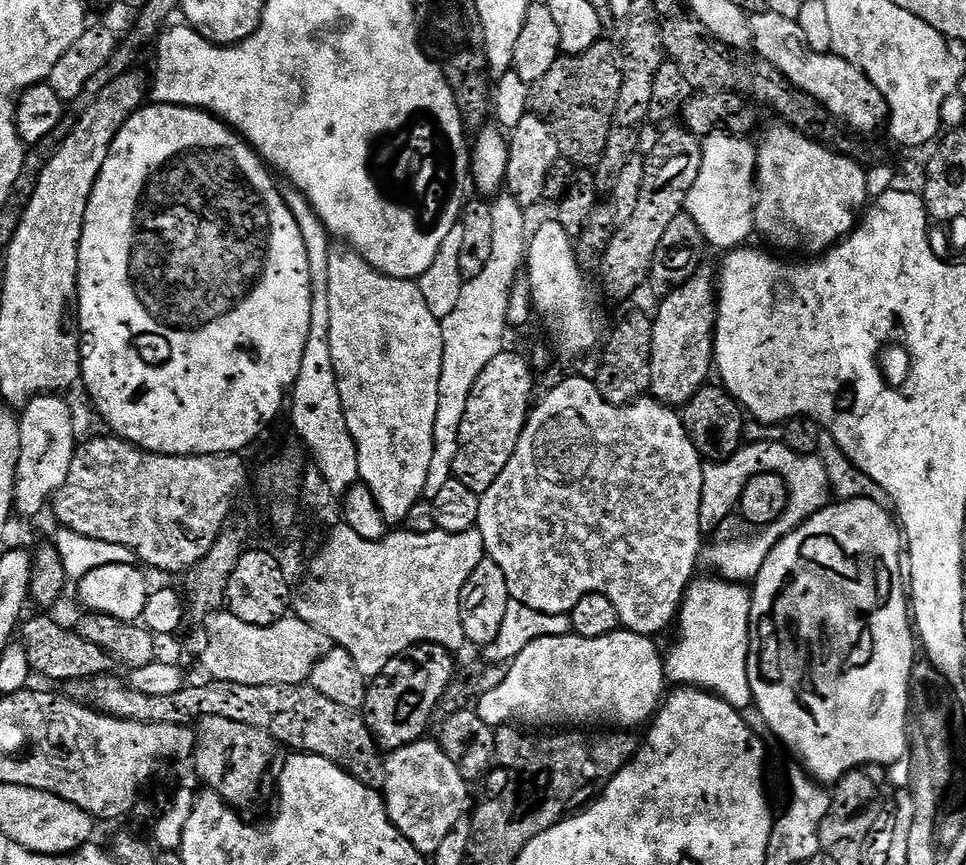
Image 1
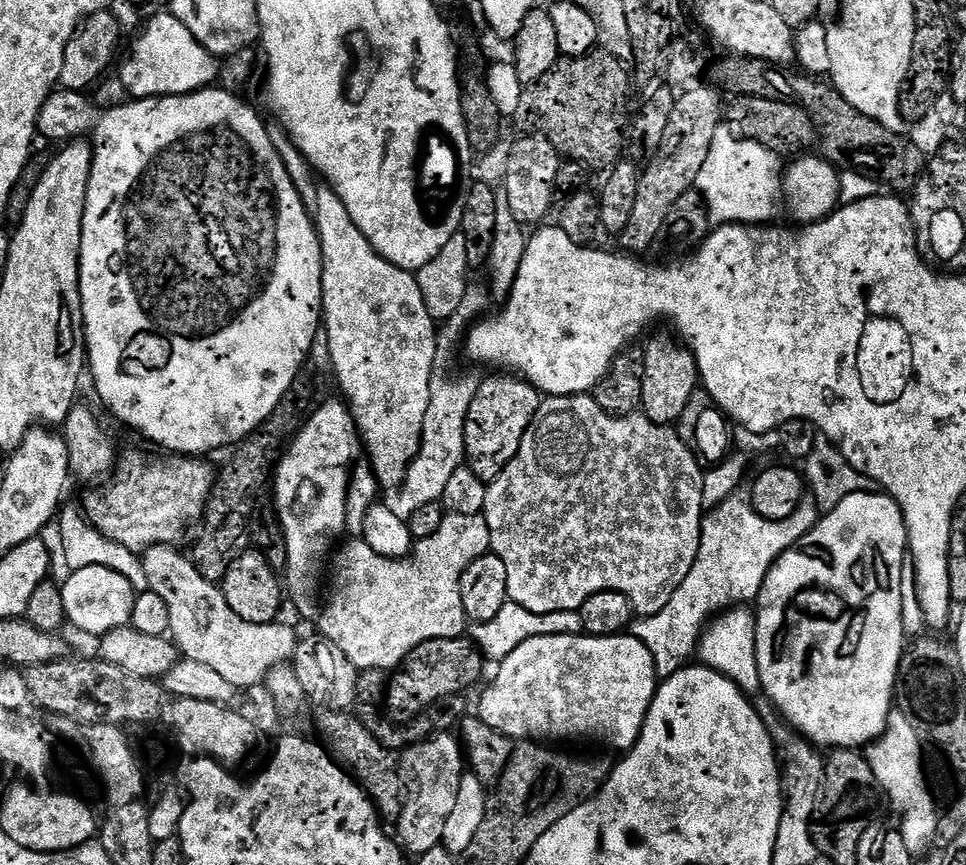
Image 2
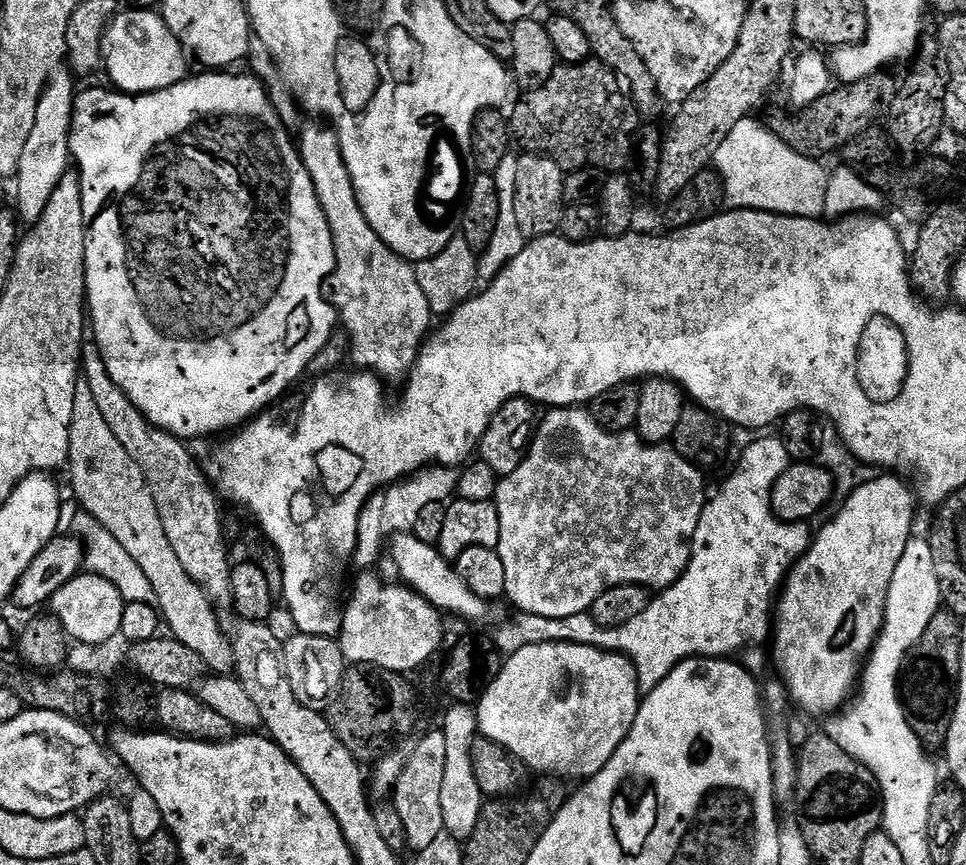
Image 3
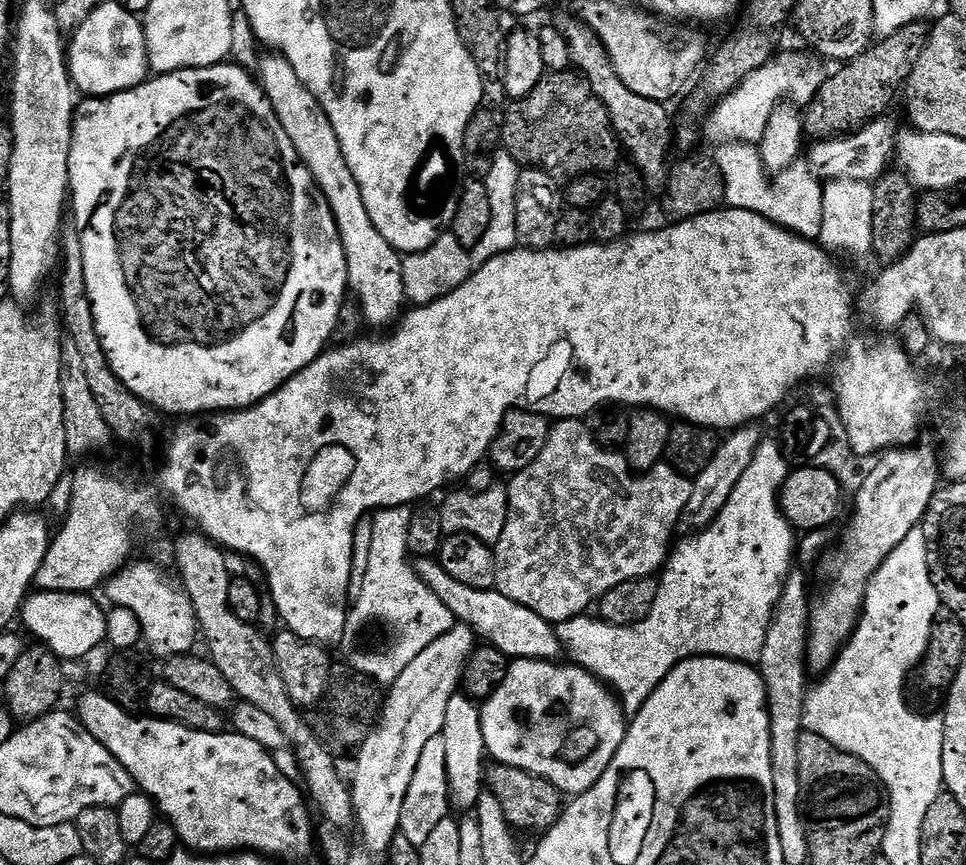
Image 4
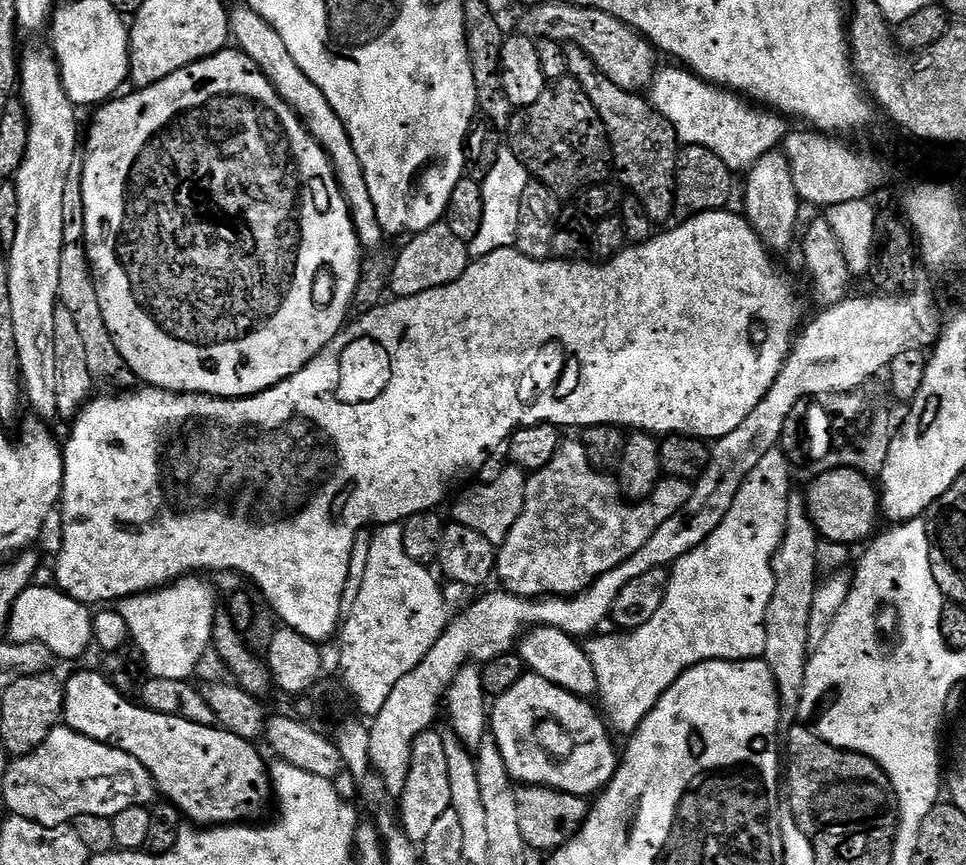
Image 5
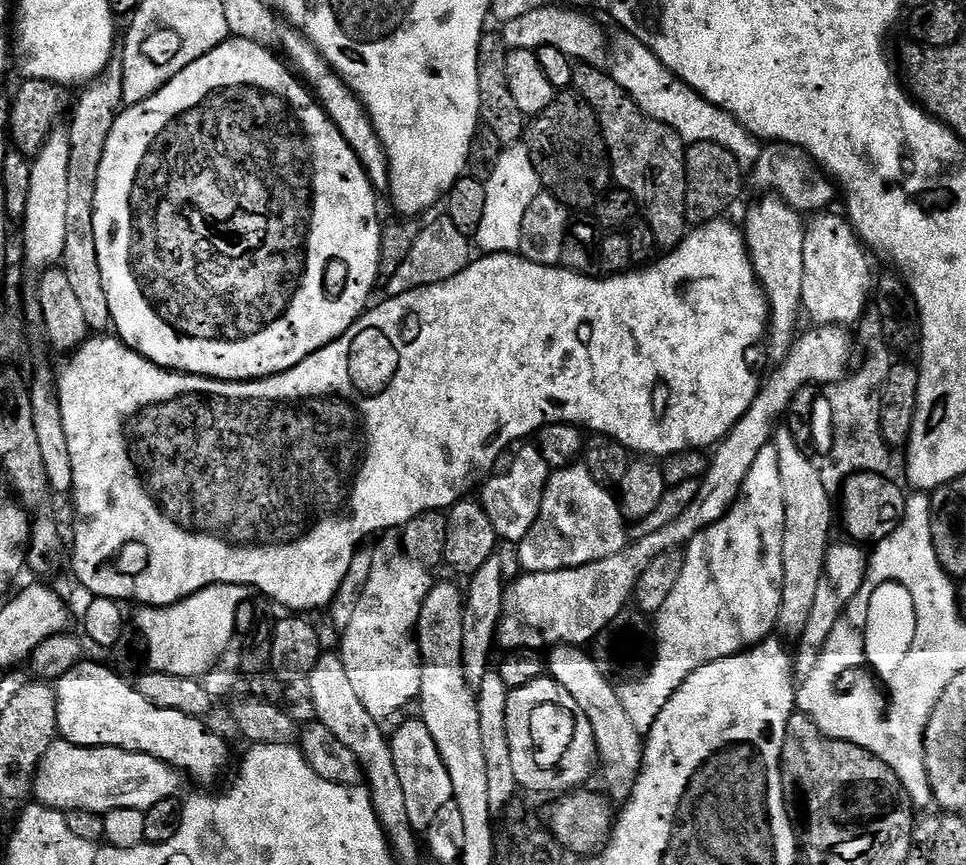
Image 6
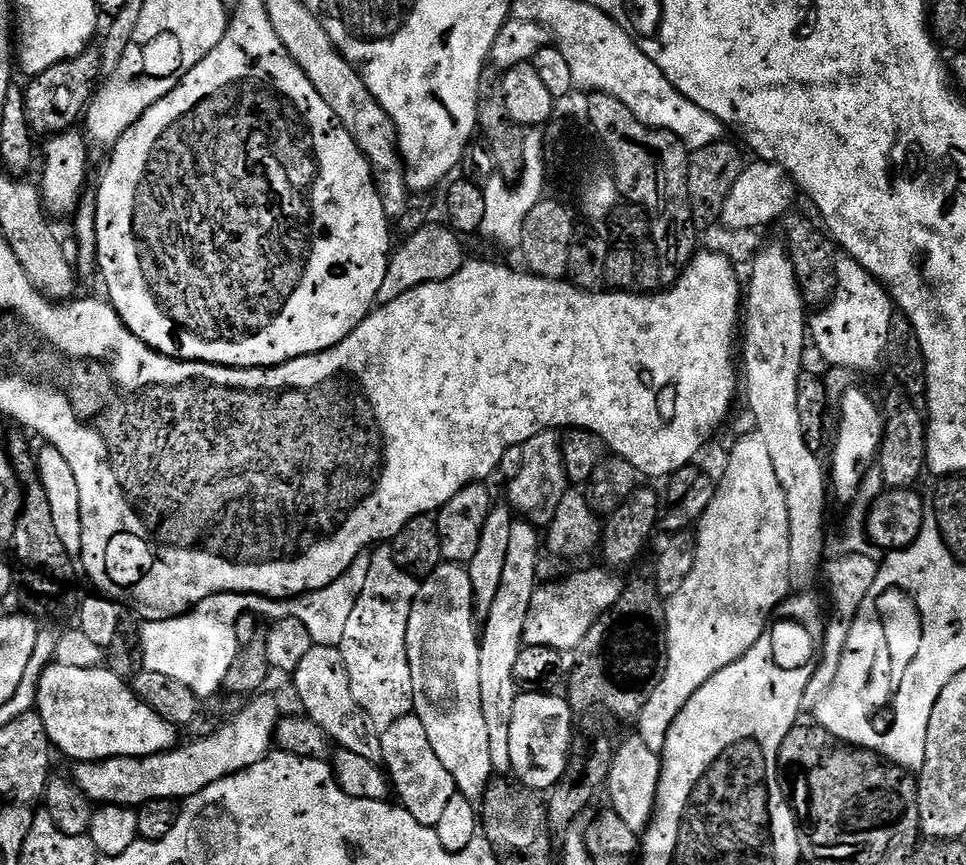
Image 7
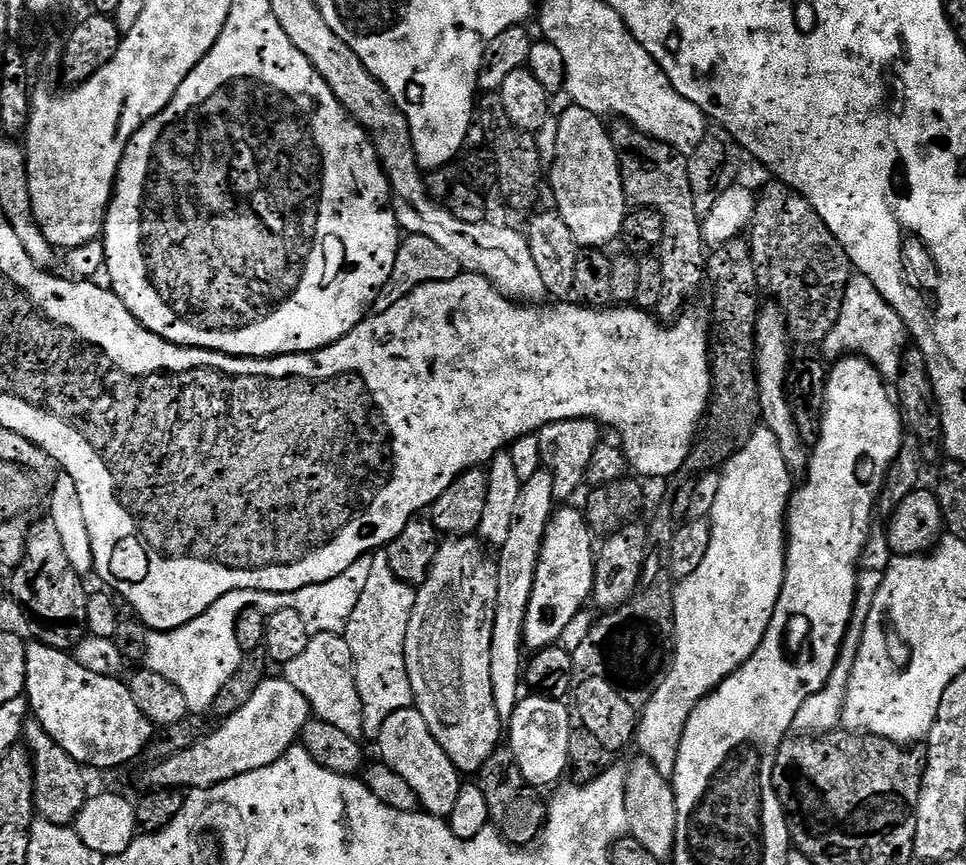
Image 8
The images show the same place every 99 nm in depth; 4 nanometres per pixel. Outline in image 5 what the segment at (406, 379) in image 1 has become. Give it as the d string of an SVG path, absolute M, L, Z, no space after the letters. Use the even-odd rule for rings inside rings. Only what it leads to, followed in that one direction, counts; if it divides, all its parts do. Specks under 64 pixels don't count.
M233 7L228 18L228 27L234 44L236 40L235 47L247 54L260 67L260 71L266 74L266 78L270 78L280 97L295 110L296 115L303 120L308 133L324 147L326 154L332 160L336 181L340 184L344 197L348 199L348 209L352 212L352 221L360 239L361 249L379 249L376 247L386 240L386 233L378 222L378 210L374 210L374 201L370 199L370 186L366 184L362 162L358 162L358 154L354 154L354 142L350 142L350 134L346 134L346 126L342 118L338 118L334 106L326 102L326 94L322 94L322 90L318 90L318 86L314 86L314 82L310 82L310 78L302 74L298 62L294 62L290 50L286 50L286 42L282 42L278 30L274 30L274 26L270 26L270 22L266 22L266 18L259 16L253 8Z

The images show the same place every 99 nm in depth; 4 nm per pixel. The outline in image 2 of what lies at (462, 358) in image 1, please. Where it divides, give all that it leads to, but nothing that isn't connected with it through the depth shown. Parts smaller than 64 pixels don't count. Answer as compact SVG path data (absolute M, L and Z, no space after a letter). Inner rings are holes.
M476 284L471 285L452 317L443 321L442 335L438 340L436 361L430 378L430 406L426 409L426 422L420 435L420 452L414 458L404 483L386 500L388 508L394 510L394 514L398 514L398 518L402 518L405 522L414 514L414 510L440 501L454 470L458 470L465 463L464 419L468 416L470 402L474 402L477 385L451 384L448 381L448 367L452 364L452 351L455 350L456 343L459 340L461 343L470 325L484 314L482 312L489 304L487 289L480 288Z

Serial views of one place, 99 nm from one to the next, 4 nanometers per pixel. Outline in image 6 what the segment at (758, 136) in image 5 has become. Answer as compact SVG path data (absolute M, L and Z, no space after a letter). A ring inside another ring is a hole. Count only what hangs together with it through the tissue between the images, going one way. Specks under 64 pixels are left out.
M620 34L616 40L616 61L610 67L610 75L622 90L632 96L634 102L650 119L665 123L677 131L685 145L698 142L714 142L730 154L740 164L741 169L751 169L758 162L762 149L761 141L742 127L742 125L718 106L706 102L693 88L688 88L668 67L642 42L630 35Z

